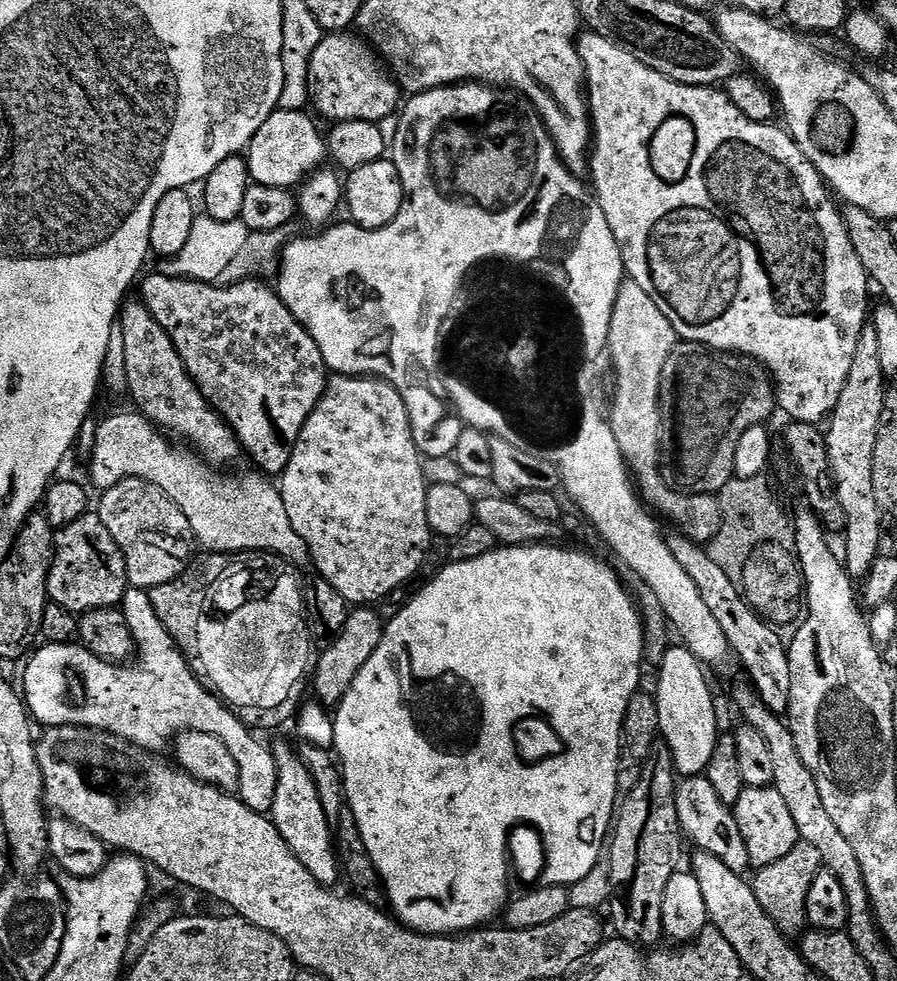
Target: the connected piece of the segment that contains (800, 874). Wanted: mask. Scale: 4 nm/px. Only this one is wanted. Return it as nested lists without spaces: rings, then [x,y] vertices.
[[[801,840],[786,854],[786,858],[778,858],[770,866],[759,869],[756,877],[751,877],[750,883],[762,910],[772,919],[774,926],[789,938],[796,938],[805,931],[808,924],[806,914],[806,894],[810,894],[810,882],[822,870],[822,854],[818,854],[815,846]]]

